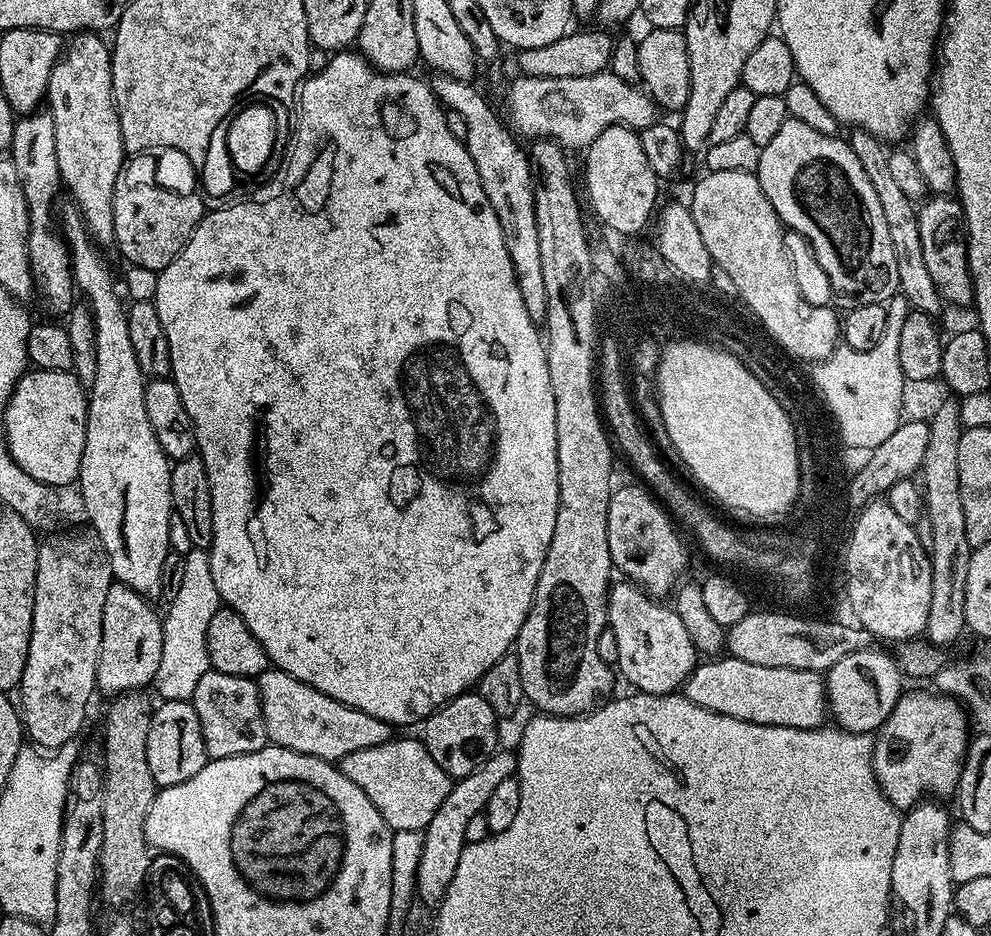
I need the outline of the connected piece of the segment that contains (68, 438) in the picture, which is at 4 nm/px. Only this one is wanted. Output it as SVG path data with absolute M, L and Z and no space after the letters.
M71 370L58 372L25 371L16 389L8 400L6 410L2 413L2 431L6 434L8 452L13 462L32 480L52 488L64 488L67 484L75 485L80 478L82 454L86 446L86 422L88 421L89 393L80 383L76 373Z

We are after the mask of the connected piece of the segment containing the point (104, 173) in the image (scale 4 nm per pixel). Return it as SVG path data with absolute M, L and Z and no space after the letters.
M86 32L75 37L76 40L72 45L67 45L66 51L56 61L54 70L50 74L50 82L48 83L48 94L46 97L47 111L52 113L54 118L54 150L58 150L58 174L60 175L60 183L72 195L71 203L80 210L80 217L84 219L84 225L88 227L88 234L92 237L92 243L101 250L110 250L116 248L116 235L114 234L114 182L118 182L118 174L120 169L126 163L126 153L124 151L124 143L122 142L122 126L118 126L118 110L114 102L114 94L112 93L112 53L109 45L104 44L105 37L103 35Z

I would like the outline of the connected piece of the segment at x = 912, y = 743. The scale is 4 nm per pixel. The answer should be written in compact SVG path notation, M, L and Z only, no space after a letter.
M905 691L894 706L890 718L875 733L872 746L872 769L882 794L901 810L913 808L925 798L944 798L960 787L964 756L970 743L970 721L959 700L932 692Z

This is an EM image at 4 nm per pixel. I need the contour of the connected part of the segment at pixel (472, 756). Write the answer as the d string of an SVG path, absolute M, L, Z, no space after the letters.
M475 691L466 692L463 696L453 698L449 704L443 704L423 721L422 739L430 758L442 766L449 778L471 776L497 751L496 724L498 718L490 706L486 706L484 699Z

